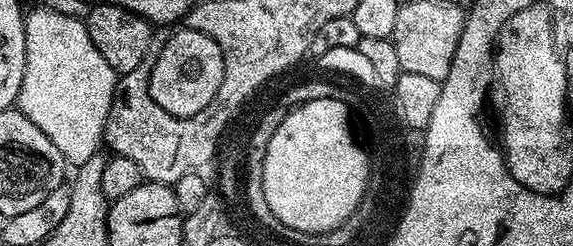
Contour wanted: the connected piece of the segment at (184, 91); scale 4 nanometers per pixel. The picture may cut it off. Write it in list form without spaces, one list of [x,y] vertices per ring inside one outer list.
[[[178,28],[163,43],[154,66],[149,66],[146,86],[156,107],[164,107],[164,111],[173,117],[191,117],[200,115],[200,111],[204,111],[204,107],[216,99],[220,83],[224,83],[224,59],[216,39],[204,35],[204,31]]]

